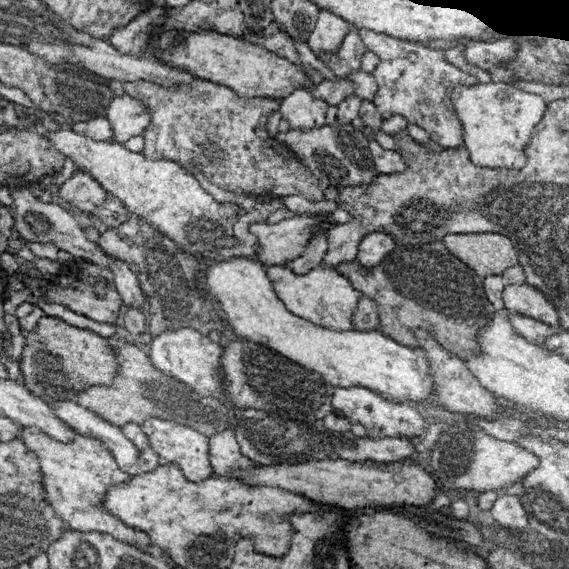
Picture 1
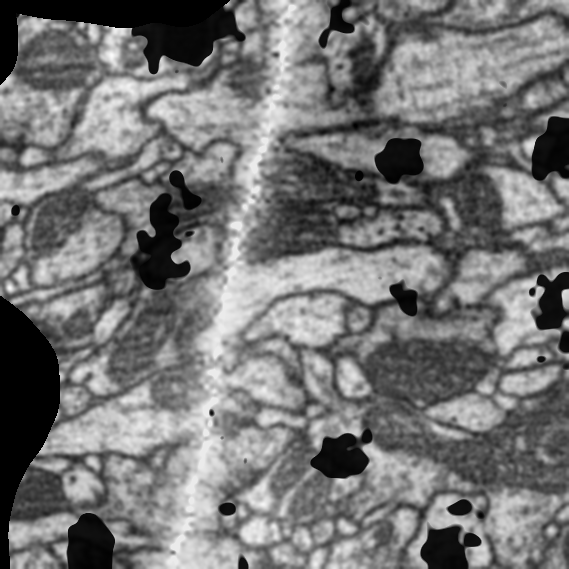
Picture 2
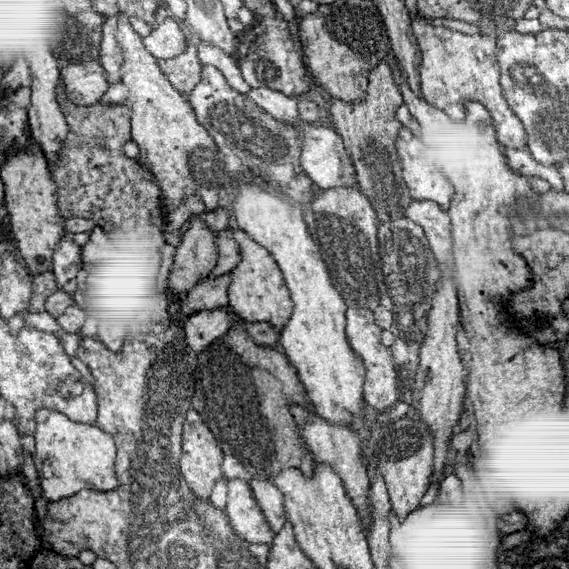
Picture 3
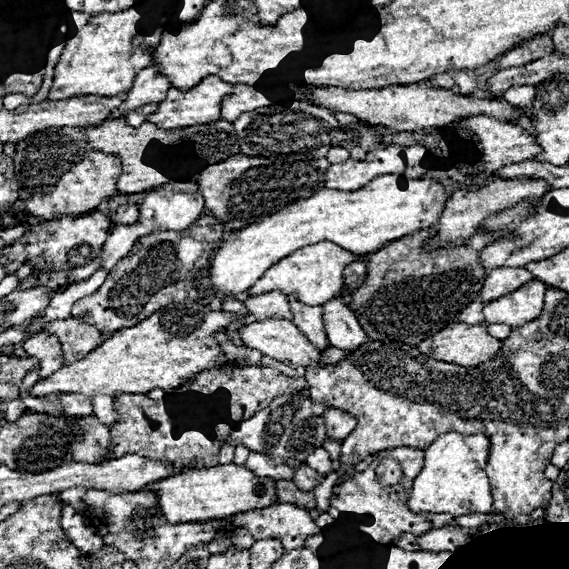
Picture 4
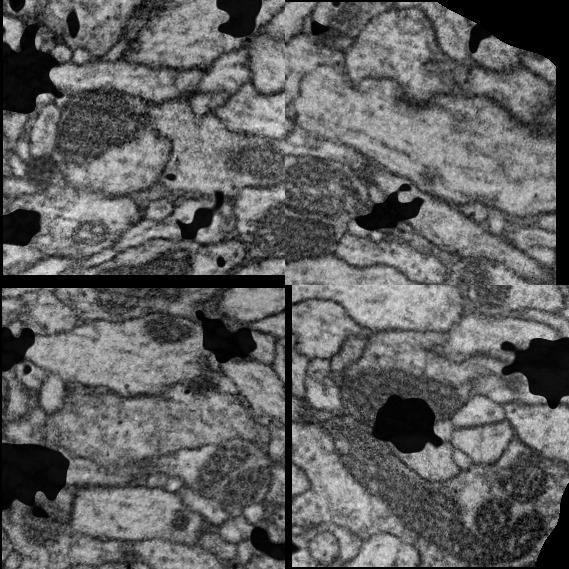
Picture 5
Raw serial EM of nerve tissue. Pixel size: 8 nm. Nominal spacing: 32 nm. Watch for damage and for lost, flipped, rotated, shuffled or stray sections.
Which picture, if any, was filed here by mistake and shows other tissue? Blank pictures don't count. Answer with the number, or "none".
none

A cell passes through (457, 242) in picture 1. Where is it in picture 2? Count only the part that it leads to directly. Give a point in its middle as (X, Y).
(473, 412)

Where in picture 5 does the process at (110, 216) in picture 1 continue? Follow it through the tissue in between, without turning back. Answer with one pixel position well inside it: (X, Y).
(48, 315)

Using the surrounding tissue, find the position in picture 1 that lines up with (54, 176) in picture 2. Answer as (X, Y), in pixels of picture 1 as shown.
(35, 414)

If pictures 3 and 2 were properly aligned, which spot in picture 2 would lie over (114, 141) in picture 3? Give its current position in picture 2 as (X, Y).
(147, 478)

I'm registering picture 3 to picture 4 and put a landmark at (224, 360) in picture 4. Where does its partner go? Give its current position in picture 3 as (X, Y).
(168, 212)

